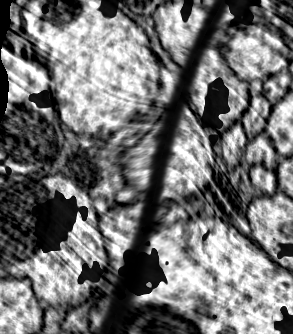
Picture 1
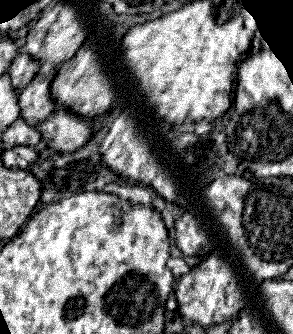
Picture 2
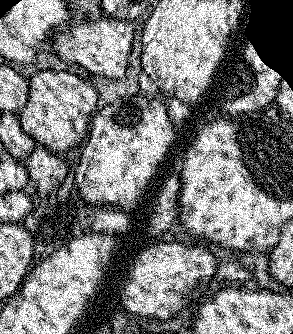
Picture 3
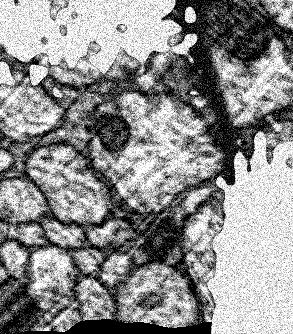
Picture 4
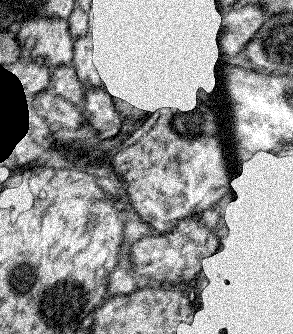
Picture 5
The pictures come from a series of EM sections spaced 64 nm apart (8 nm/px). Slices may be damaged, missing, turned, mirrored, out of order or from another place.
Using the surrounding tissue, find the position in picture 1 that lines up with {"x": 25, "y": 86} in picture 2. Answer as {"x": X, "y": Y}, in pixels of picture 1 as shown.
{"x": 271, "y": 98}

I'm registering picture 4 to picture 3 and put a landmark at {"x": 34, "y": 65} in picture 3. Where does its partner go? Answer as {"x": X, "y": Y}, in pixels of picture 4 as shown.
{"x": 17, "y": 160}

